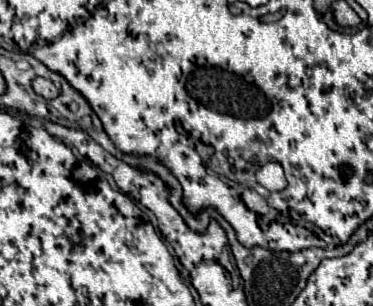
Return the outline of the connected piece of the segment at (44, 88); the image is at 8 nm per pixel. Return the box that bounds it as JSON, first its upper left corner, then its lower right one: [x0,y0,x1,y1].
[33,78,59,100]

